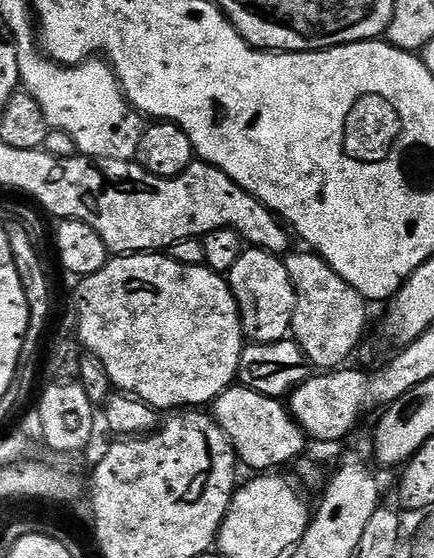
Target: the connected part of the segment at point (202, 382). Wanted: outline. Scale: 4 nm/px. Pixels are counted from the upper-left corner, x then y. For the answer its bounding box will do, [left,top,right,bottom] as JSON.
[77,252,246,410]

